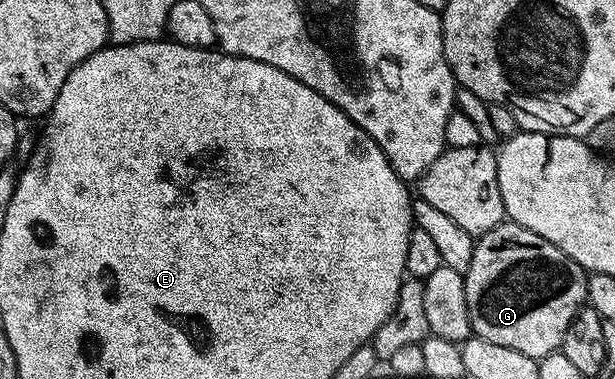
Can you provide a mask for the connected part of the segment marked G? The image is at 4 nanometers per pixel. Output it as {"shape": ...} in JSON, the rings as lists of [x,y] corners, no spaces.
{"shape":[[[510,221],[497,224],[476,238],[473,261],[463,277],[472,336],[493,341],[493,345],[505,345],[505,349],[517,349],[517,353],[525,353],[525,357],[536,361],[556,354],[565,329],[569,329],[573,317],[587,303],[587,277],[588,272],[577,261],[545,241],[545,237]]]}

